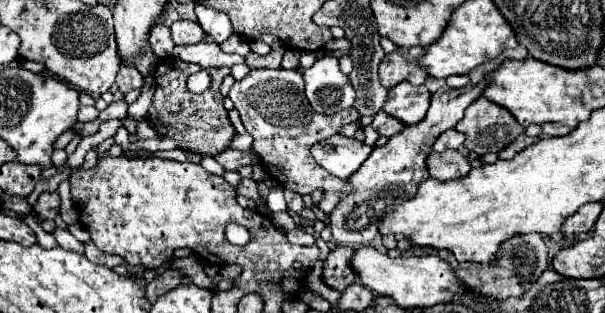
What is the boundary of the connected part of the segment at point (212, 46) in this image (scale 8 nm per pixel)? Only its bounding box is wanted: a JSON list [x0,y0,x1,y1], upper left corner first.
[174,40,246,68]

